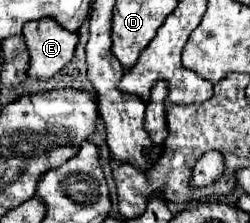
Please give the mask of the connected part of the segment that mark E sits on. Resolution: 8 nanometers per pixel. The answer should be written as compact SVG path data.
M51 17L25 23L23 35L31 55L31 79L51 79L57 75L73 59L79 43L79 33L63 29Z

